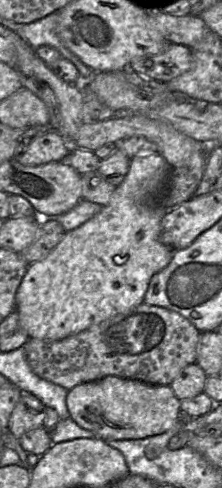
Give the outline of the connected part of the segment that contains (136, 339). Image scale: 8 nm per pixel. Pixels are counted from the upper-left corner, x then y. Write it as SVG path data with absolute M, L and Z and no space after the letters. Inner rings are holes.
M142 303L136 308L64 339L50 341L34 338L29 339L23 347L28 364L37 376L68 391L79 384L98 381L108 376L170 386L186 366L196 363L200 334L201 332L179 313Z

